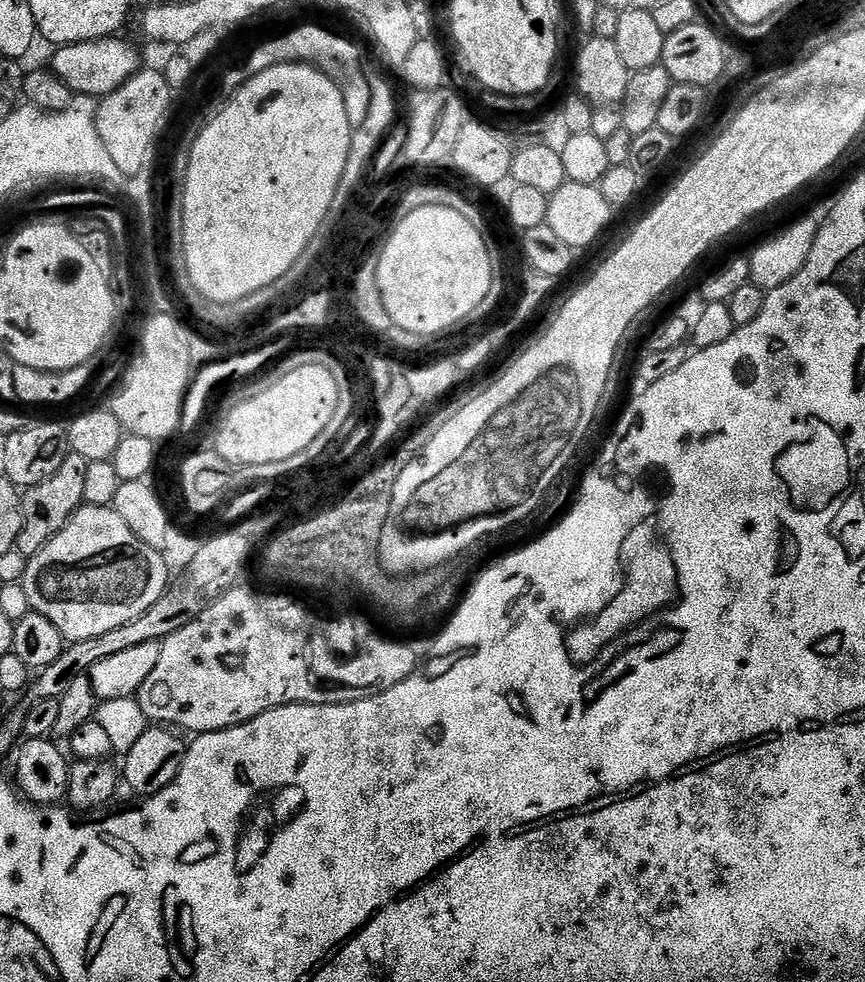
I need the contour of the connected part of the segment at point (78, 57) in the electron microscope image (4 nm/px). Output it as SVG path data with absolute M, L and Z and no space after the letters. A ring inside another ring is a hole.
M105 38L102 40L87 40L77 44L65 44L57 47L52 56L50 70L76 96L91 96L103 98L109 96L118 86L122 86L136 72L141 71L140 52L128 40L121 38Z

